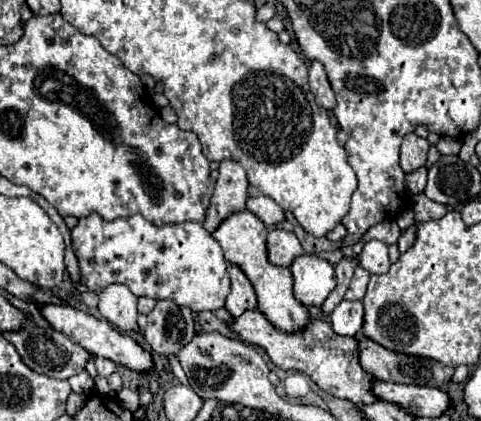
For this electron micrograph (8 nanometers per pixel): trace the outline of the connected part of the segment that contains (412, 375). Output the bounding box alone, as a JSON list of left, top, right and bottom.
[358,336,454,386]

